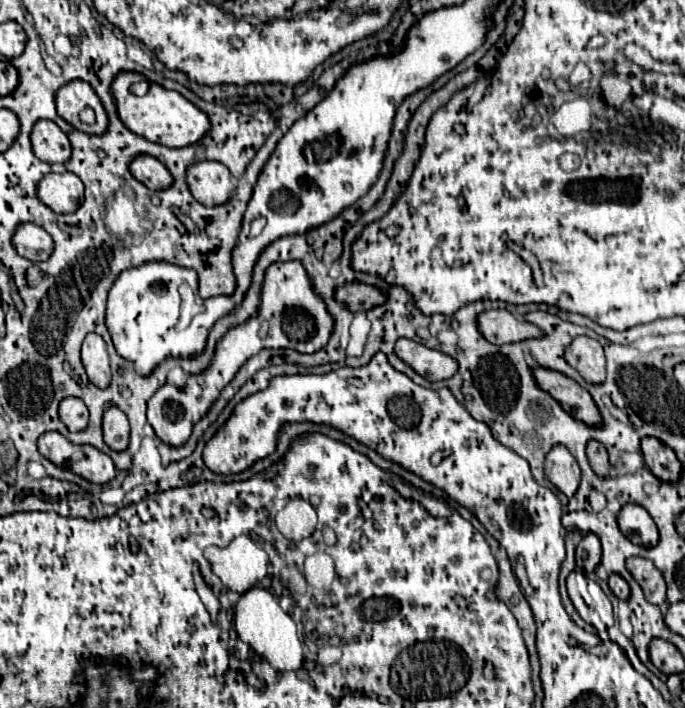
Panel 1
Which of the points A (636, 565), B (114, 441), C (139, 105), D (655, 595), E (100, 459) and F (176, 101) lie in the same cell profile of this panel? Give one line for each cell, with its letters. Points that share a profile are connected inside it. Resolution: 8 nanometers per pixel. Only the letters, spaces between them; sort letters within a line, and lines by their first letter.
A D
B
C F
E

